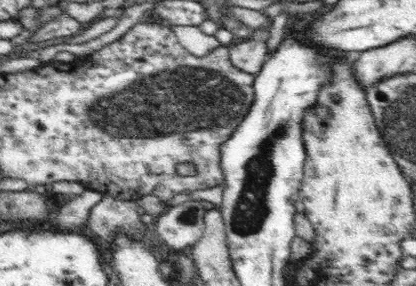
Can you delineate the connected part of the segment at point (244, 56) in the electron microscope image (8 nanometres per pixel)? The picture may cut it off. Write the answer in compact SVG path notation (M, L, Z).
M271 27L258 28L244 41L238 40L234 47L229 49L230 62L245 73L258 74L269 55L268 37Z

